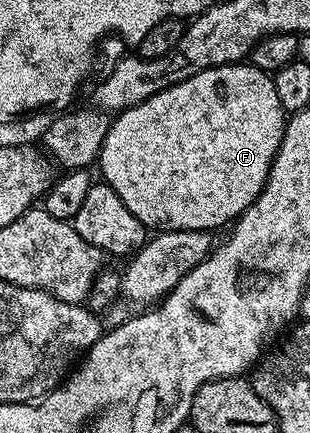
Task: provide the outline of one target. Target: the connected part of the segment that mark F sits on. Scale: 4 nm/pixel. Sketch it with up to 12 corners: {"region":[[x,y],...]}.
{"region":[[211,67],[112,119],[99,178],[157,232],[227,228],[284,136]]}

